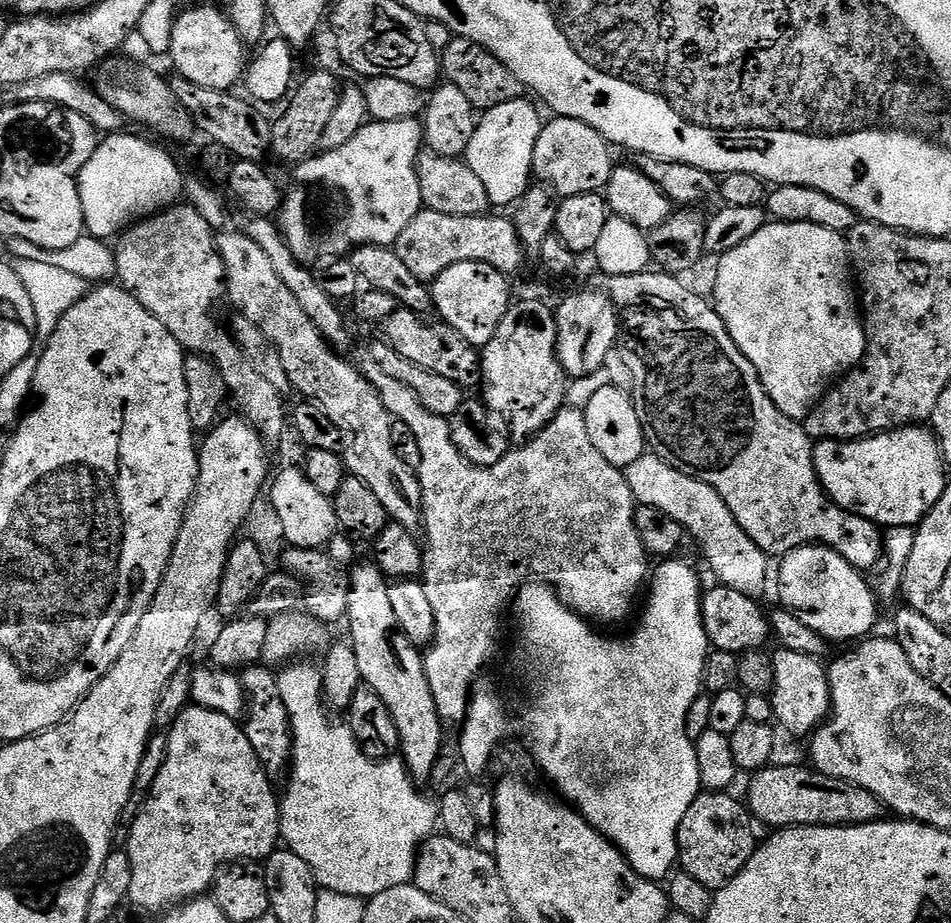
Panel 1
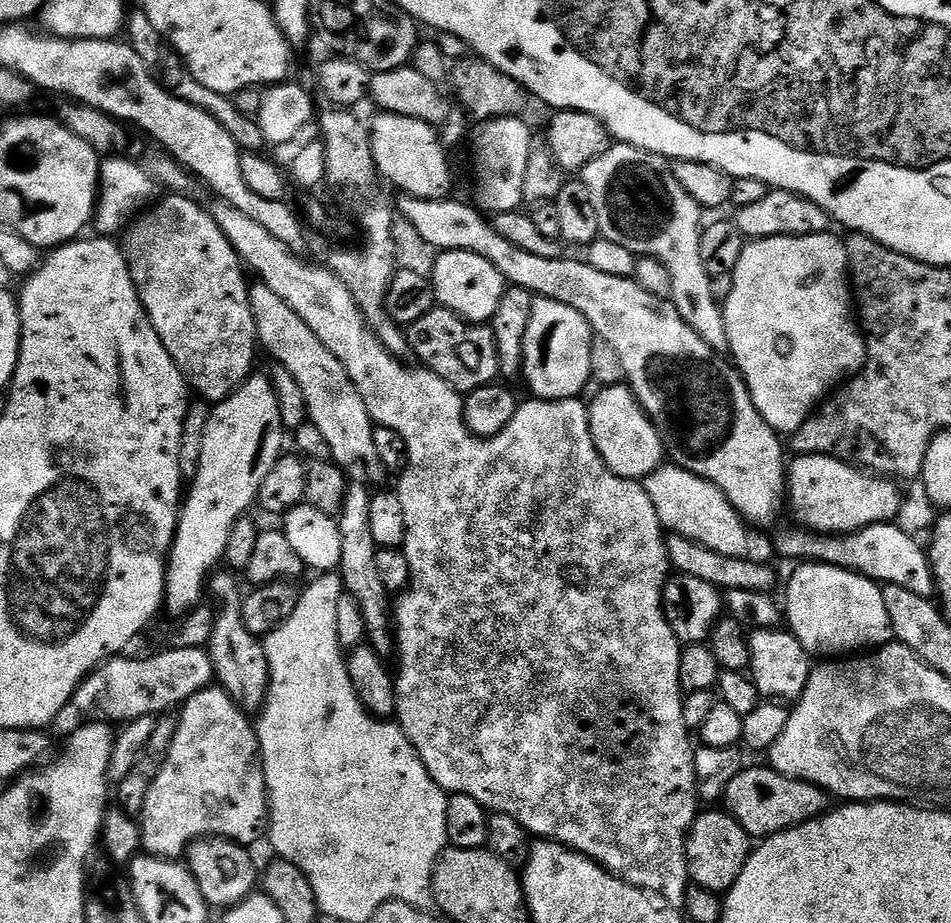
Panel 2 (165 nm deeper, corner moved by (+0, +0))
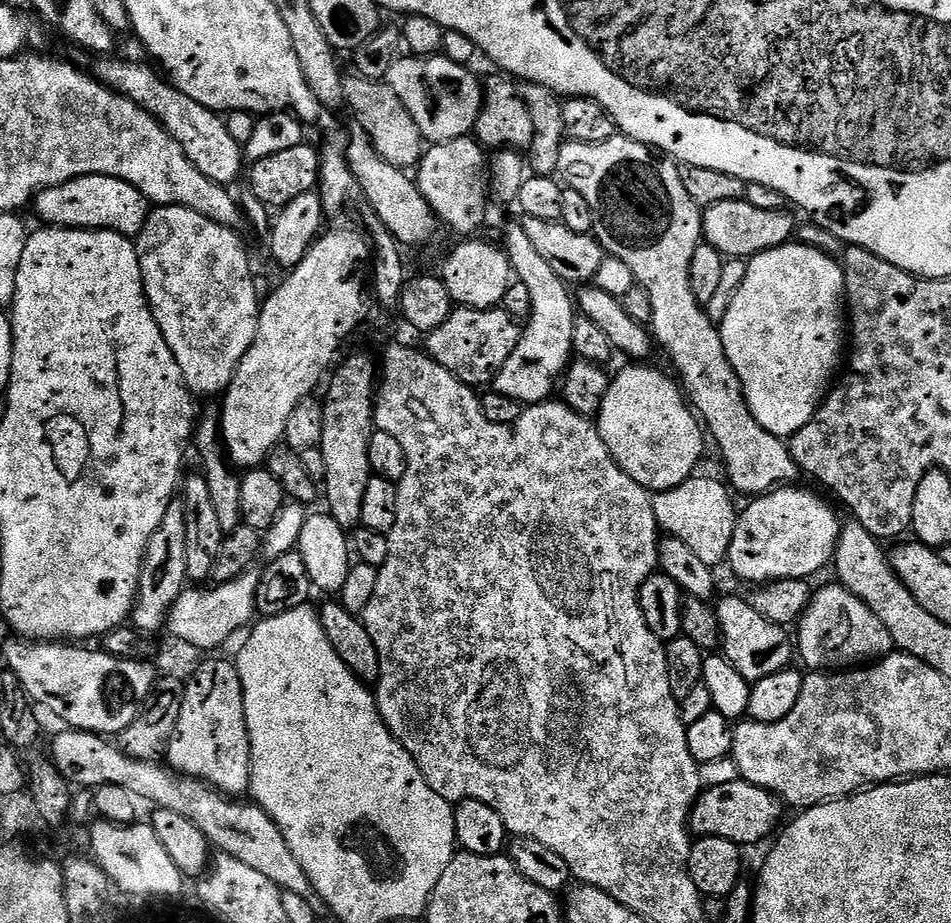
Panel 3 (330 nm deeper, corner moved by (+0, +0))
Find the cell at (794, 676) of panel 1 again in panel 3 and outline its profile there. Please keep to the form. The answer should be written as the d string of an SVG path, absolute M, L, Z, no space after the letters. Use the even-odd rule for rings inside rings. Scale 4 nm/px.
M728 596L721 604L717 603L715 609L720 623L722 655L734 666L734 670L738 670L738 674L742 674L742 678L749 682L770 678L770 674L778 674L793 663L794 640L785 625L770 622L770 618L762 618L762 614L758 614L758 610L754 610L754 606L750 606L747 599L741 597L739 600L736 596Z

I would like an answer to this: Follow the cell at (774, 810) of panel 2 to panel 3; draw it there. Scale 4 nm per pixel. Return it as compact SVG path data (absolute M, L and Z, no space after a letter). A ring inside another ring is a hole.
M741 778L726 782L726 786L704 788L696 800L696 805L692 807L690 828L697 837L726 838L735 844L747 846L766 839L768 835L771 837L781 827L785 819L784 811L786 808L780 797Z

